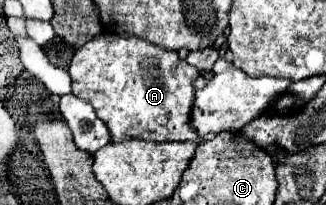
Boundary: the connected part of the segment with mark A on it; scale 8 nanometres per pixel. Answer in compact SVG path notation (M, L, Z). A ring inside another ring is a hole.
M100 35L94 41L88 41L84 47L80 47L74 53L68 73L74 81L72 93L94 107L96 115L106 123L114 143L128 141L128 139L144 139L144 141L156 141L156 143L164 143L164 141L198 143L196 129L190 125L190 109L196 93L194 81L198 79L200 73L196 67L182 61L176 51L162 49L138 37Z

